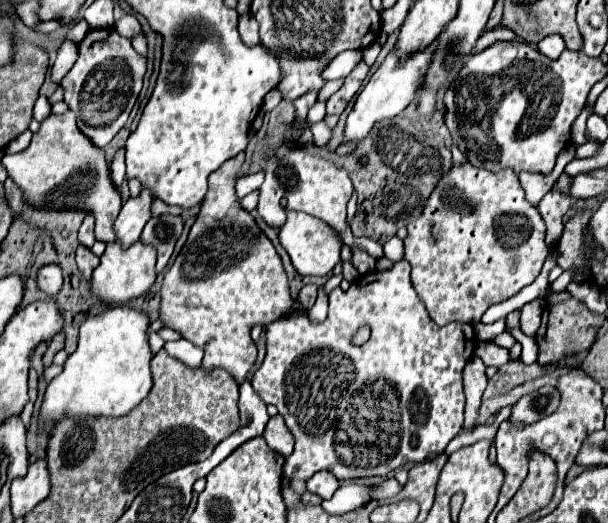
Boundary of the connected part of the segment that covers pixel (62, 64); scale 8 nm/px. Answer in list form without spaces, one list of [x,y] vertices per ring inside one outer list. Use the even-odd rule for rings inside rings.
[[[65,40],[61,45],[56,60],[50,69],[51,79],[59,85],[65,74],[72,68],[78,57],[75,43]]]

